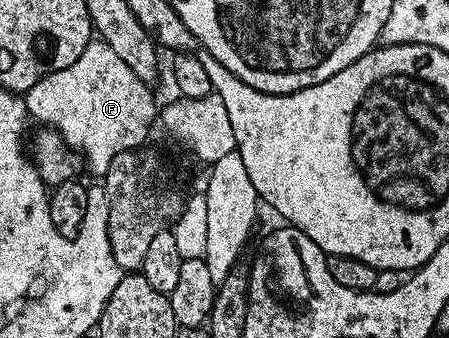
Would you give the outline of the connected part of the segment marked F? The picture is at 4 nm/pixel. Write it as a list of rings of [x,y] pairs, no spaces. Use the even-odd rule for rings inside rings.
[[[92,39],[88,47],[84,47],[80,59],[76,59],[76,63],[40,79],[40,83],[36,83],[25,93],[24,100],[27,114],[33,120],[35,117],[36,120],[42,121],[38,123],[43,126],[57,129],[66,144],[84,158],[87,170],[91,169],[98,175],[104,175],[112,159],[116,159],[120,151],[136,149],[147,144],[146,136],[149,135],[150,128],[156,125],[156,107],[154,111],[154,97],[150,91],[151,86],[137,78],[132,68],[112,51],[108,43],[101,39]]]

